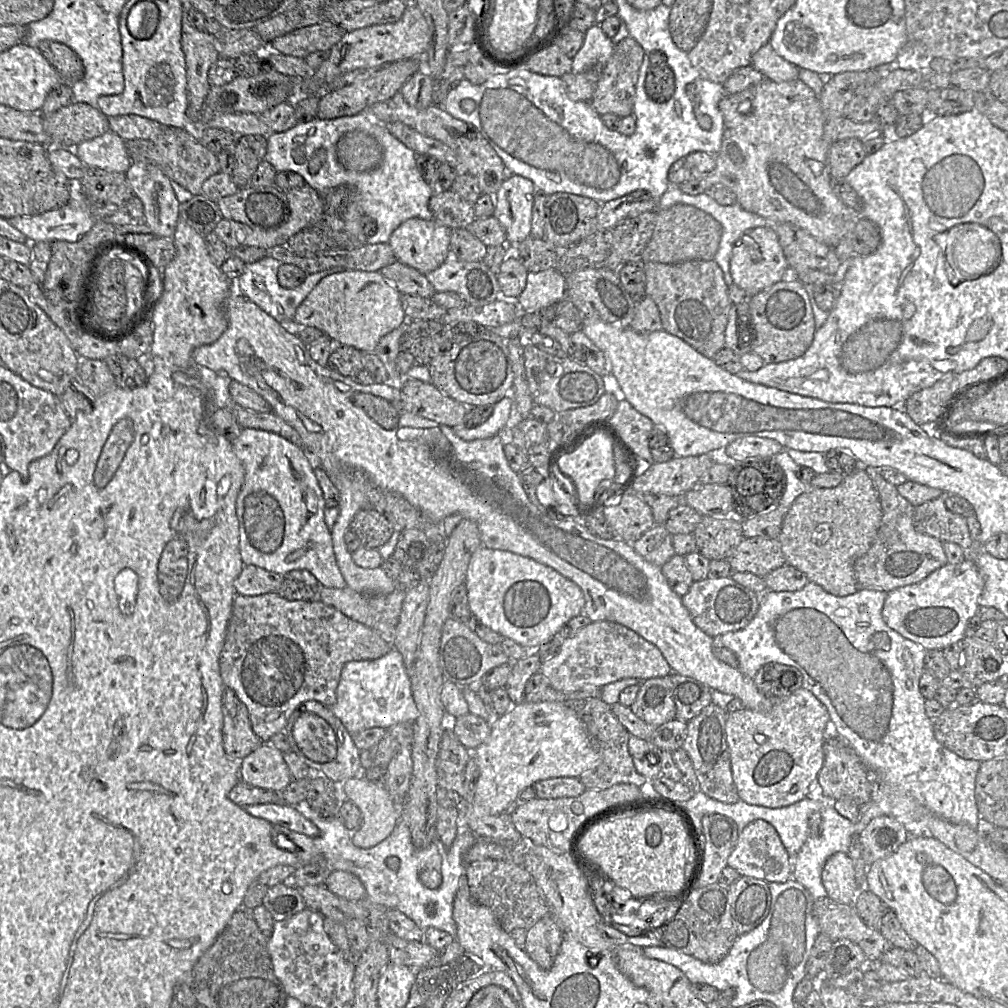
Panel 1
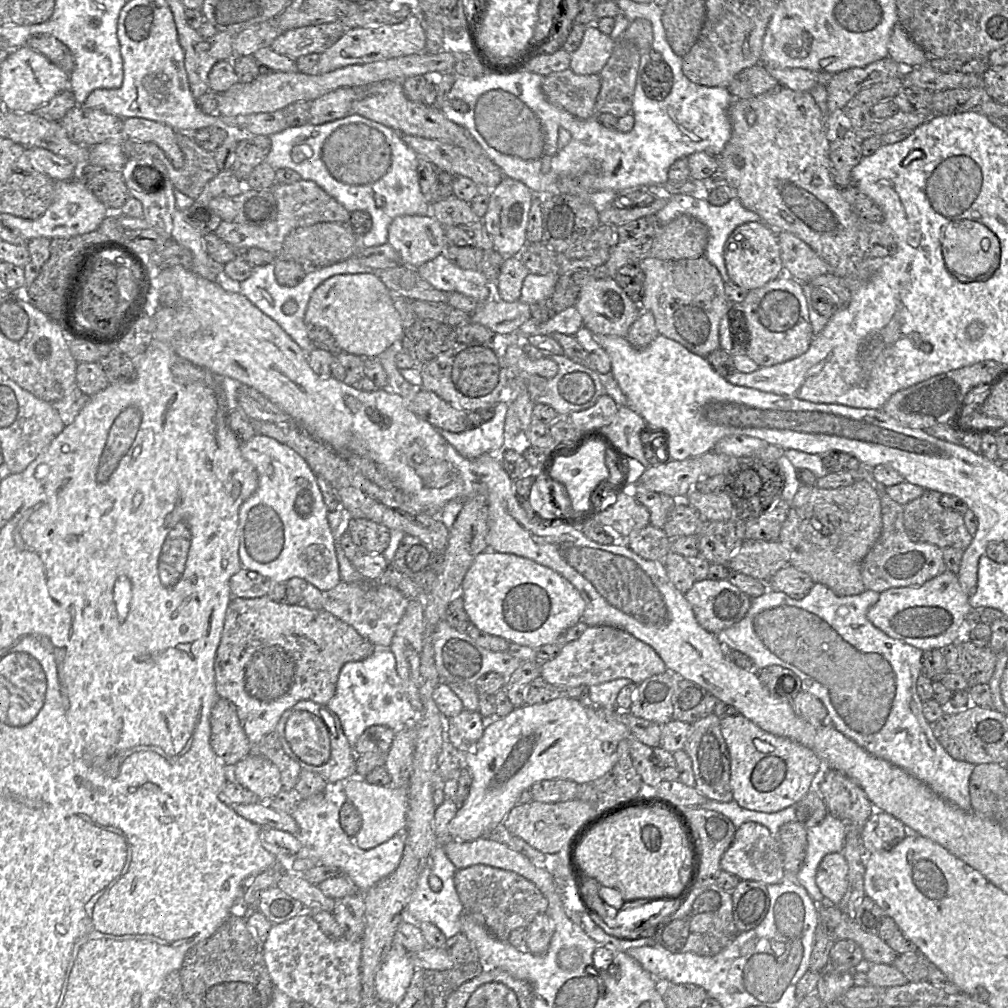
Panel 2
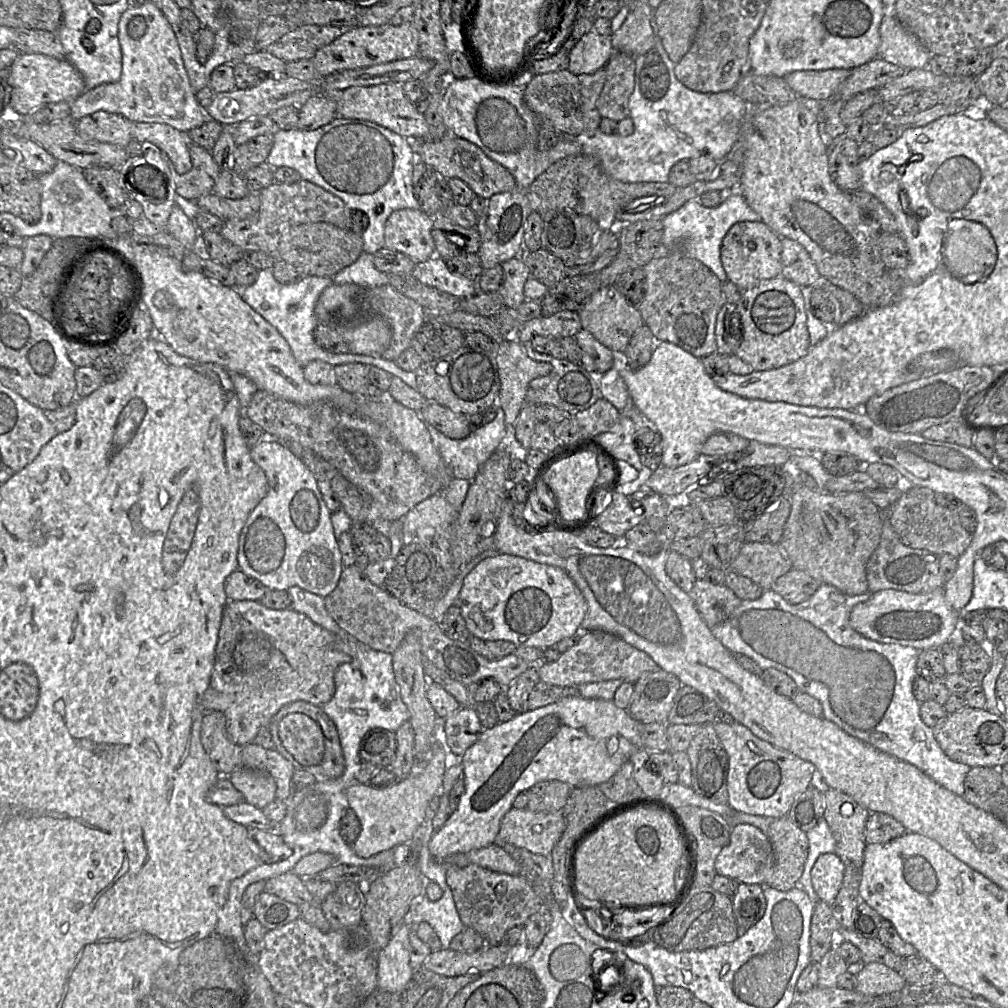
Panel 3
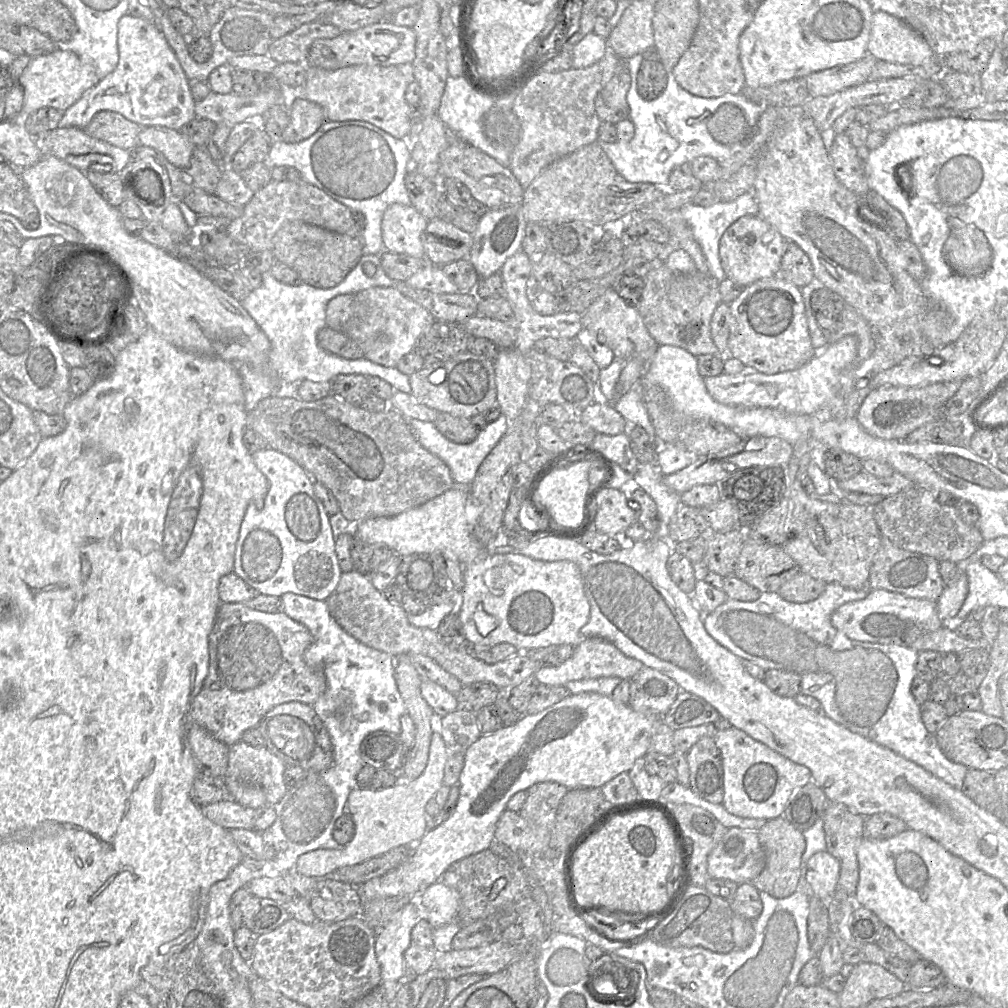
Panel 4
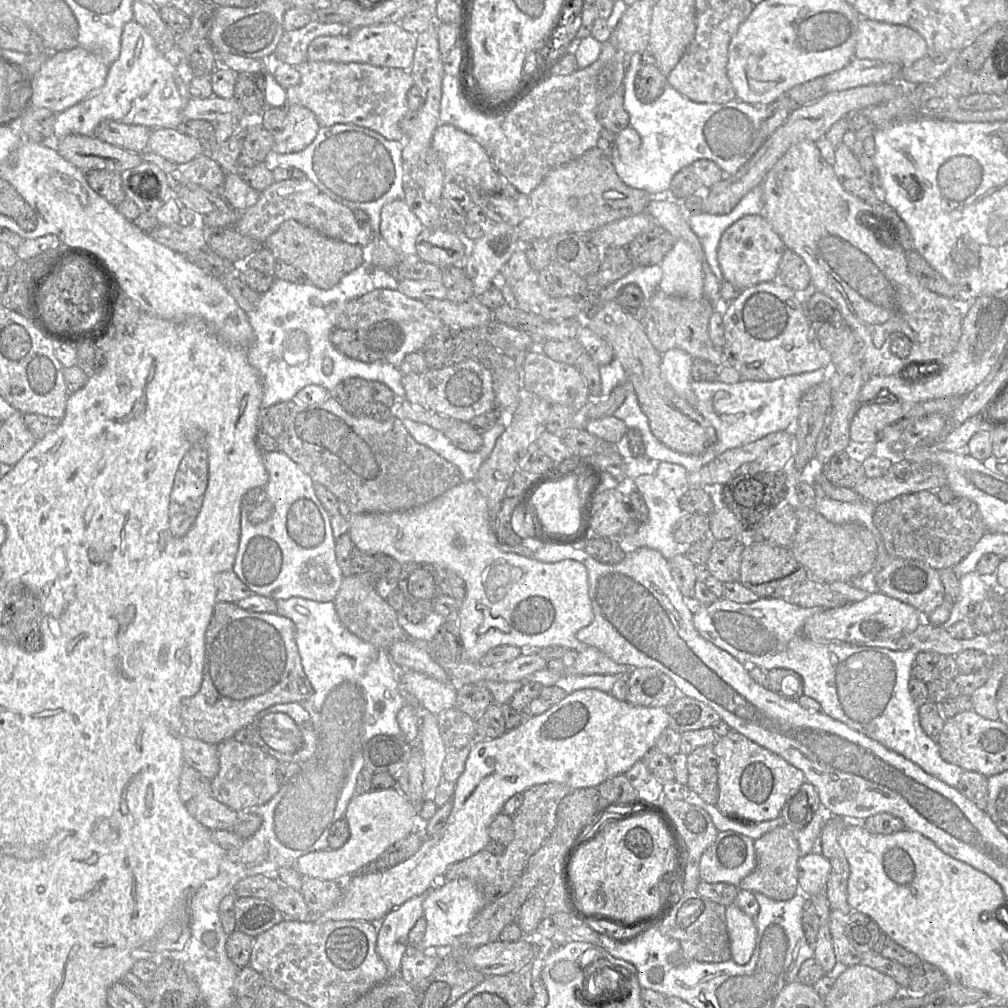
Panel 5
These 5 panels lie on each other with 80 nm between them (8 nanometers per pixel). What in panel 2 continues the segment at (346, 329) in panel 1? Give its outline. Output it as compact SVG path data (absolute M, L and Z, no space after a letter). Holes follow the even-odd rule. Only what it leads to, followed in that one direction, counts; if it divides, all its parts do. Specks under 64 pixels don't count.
M342 274L325 280L312 293L304 321L308 326L327 329L335 339L339 351L366 358L378 358L392 345L399 344L404 327L401 317L393 304L393 294L377 274Z

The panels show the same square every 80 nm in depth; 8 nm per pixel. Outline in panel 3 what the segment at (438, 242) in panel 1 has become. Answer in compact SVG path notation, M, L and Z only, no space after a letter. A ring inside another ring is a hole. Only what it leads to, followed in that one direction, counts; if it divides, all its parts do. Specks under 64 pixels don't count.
M421 209L393 211L385 223L385 247L399 251L415 263L435 256L432 238L434 217Z

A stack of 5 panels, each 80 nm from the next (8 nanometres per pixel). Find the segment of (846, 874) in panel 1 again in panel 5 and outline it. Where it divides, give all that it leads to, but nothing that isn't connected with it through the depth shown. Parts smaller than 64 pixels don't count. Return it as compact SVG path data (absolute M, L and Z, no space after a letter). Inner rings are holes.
M810 853L799 858L799 891L806 896L826 894L826 885L831 873L831 864L822 854Z

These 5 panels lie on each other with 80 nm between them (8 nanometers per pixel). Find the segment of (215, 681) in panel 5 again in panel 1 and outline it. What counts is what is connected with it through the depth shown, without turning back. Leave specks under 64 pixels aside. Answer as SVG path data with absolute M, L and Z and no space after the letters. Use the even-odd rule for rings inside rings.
M277 592L257 596L236 594L227 626L223 649L219 658L219 668L224 686L232 689L237 698L247 707L254 733L261 739L262 743L267 743L274 734L283 731L289 717L299 704L305 701L315 700L326 707L331 707L336 702L336 690L344 664L354 660L374 660L387 654L392 649L393 646L385 641L377 631L348 618L342 612L332 606L324 604L321 600L290 601L281 597Z

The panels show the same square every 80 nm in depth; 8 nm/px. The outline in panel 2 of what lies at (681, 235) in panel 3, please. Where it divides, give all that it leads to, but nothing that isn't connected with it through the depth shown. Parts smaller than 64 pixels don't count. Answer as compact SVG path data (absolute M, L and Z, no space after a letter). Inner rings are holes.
M701 193L678 194L669 196L666 205L663 207L663 209L658 211L656 215L660 221L660 224L667 224L681 215L692 216L703 223L708 230L708 240L703 257L717 268L724 283L730 281L727 274L723 253L724 245L730 234L738 226L745 223L764 223L759 215L746 209L736 196L732 196L732 198L722 206L713 206Z

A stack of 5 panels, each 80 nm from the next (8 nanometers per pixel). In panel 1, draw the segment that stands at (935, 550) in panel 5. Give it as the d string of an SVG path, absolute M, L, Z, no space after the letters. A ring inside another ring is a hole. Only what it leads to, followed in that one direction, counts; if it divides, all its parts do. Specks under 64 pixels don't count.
M943 493L940 497L926 501L914 507L914 528L920 533L927 534L939 539L941 542L954 542L967 551L973 545L973 538L970 535L970 531L967 525L967 517L953 513L947 509L944 502L945 494L950 493Z

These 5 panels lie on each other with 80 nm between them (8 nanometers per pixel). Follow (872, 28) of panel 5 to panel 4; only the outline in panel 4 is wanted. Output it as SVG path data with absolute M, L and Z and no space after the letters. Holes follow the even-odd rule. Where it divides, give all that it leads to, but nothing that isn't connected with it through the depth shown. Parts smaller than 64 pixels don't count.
M882 11L873 14L867 54L902 65L921 65L935 56L921 34L902 19Z

